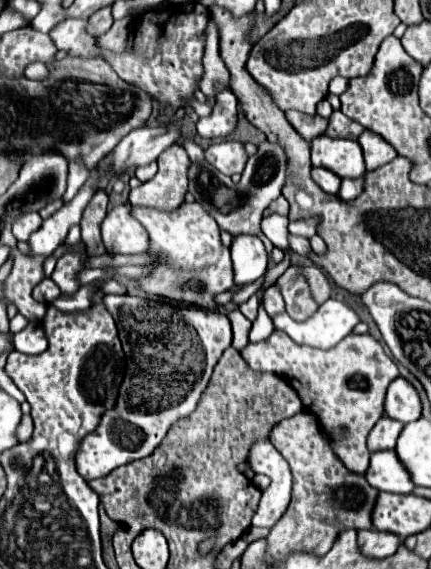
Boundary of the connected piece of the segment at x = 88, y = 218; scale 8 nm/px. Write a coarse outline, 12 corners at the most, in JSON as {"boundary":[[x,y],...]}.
{"boundary":[[96,191],[82,213],[82,241],[90,255],[106,253],[100,223],[106,191]]}

